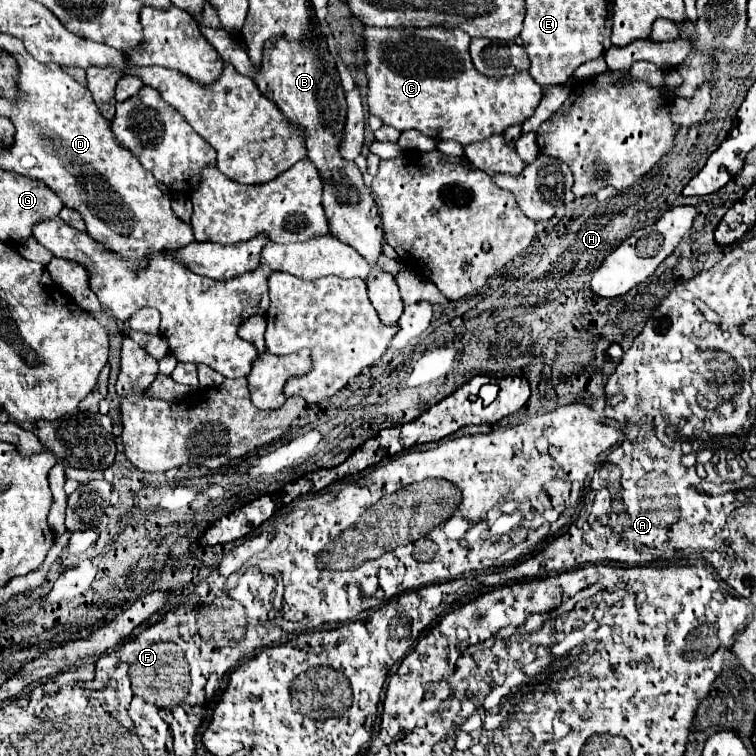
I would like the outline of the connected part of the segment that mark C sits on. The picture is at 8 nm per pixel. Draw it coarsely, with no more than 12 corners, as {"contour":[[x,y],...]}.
{"contour":[[365,28],[369,114],[463,146],[541,86],[479,74],[463,30]]}

